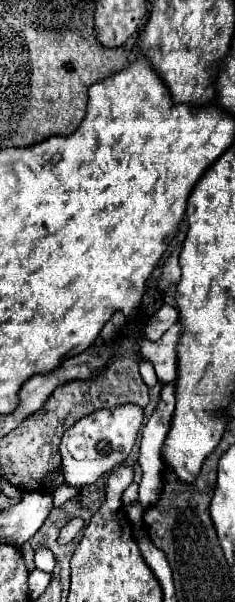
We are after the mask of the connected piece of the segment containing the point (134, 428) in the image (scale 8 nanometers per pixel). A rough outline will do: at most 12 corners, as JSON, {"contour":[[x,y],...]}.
{"contour":[[139,405],[99,409],[59,445],[71,487],[93,485],[129,457]]}

